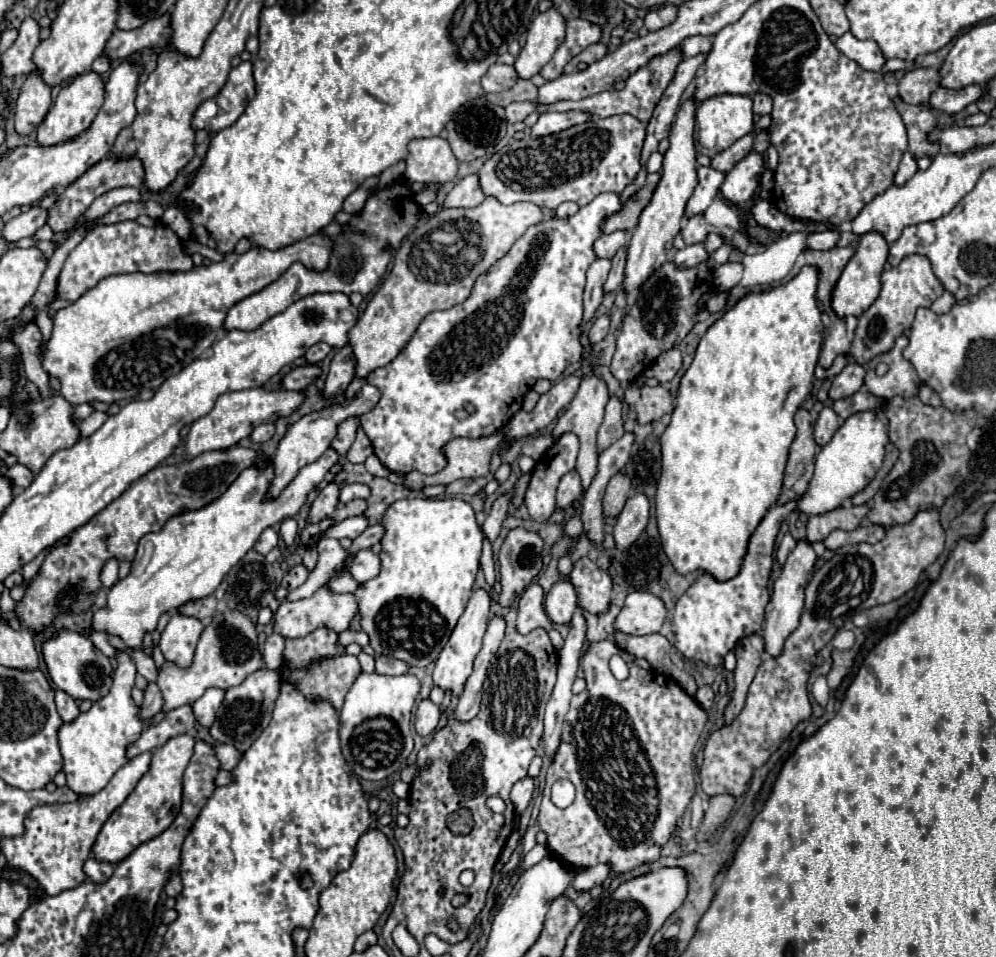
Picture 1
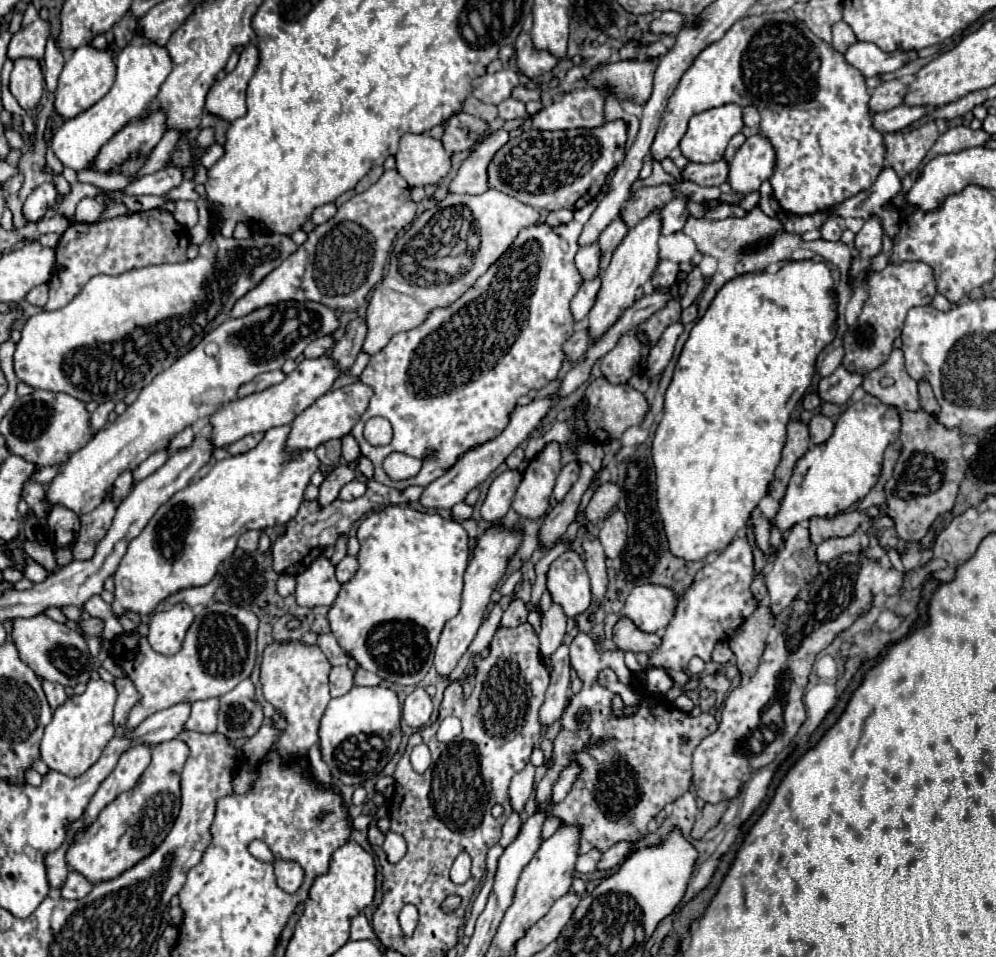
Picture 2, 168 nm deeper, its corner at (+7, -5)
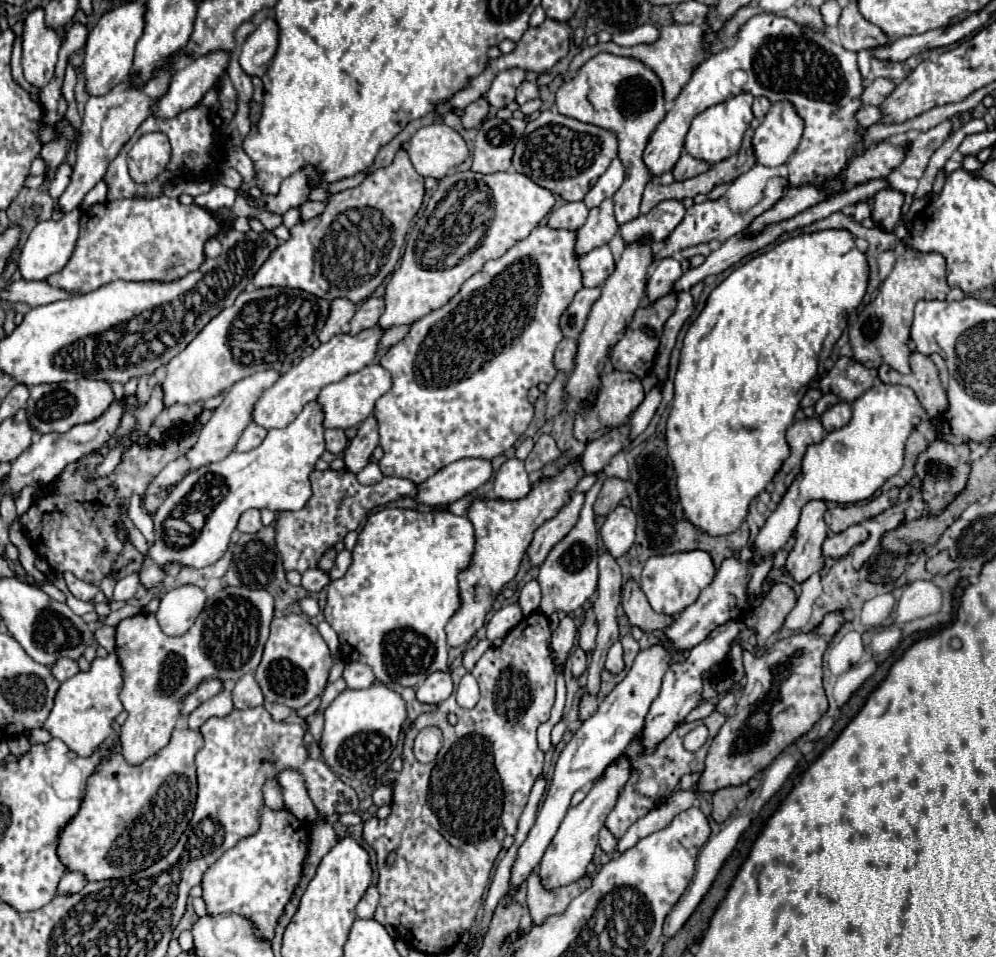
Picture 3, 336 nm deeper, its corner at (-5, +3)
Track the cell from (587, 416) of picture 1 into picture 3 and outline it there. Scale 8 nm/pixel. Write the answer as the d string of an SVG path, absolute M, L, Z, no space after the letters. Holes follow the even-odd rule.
M576 492L568 506L564 506L554 518L546 520L534 532L534 538L532 538L532 542L528 546L528 552L526 552L526 558L528 558L530 566L540 566L542 560L546 558L546 554L550 552L550 548L554 544L558 544L570 532L570 528L574 528L578 516L580 516L582 504L584 504L584 494Z

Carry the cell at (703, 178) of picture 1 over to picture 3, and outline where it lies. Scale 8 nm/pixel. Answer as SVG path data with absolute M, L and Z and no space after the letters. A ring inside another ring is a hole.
M666 200L654 206L648 214L640 214L638 218L620 226L620 236L624 244L632 244L634 240L642 240L642 236L650 236L650 240L658 242L668 238L668 234L682 222L686 208L676 200Z

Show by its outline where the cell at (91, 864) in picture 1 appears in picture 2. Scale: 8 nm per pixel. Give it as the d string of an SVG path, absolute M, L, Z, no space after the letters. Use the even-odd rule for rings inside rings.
M70 870L68 878L66 878L66 884L62 888L62 896L64 898L82 898L86 894L90 894L90 890L94 888L94 884L90 880L86 880L86 876L82 876L80 872L74 872Z

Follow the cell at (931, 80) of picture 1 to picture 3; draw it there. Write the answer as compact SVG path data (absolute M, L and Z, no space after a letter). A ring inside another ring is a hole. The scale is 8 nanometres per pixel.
M878 78L874 80L868 88L864 88L860 100L862 100L862 106L880 106L884 102L884 98L896 88L894 82L886 80L886 78Z

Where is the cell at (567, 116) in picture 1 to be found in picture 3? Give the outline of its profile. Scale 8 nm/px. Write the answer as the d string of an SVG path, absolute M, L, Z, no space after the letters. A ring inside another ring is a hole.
M600 52L590 58L572 80L564 82L558 88L556 106L564 116L606 128L608 132L614 132L614 136L618 136L618 158L624 166L626 178L618 192L614 192L612 196L614 216L618 224L634 220L640 214L638 208L644 186L654 180L642 162L642 152L648 136L666 116L662 82L658 80L658 76L654 76L654 72L650 72L650 68L646 68L646 64L642 64L640 60Z

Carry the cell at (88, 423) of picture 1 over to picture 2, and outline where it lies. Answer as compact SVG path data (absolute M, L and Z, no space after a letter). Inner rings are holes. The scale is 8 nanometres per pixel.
M102 402L96 412L90 416L90 428L96 432L108 422L108 414L114 410L114 402Z

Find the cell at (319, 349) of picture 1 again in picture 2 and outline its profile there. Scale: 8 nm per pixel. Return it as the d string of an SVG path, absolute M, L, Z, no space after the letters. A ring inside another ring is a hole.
M324 336L324 338L318 338L318 340L314 340L314 342L310 342L308 346L306 346L306 350L304 350L304 356L306 358L318 358L318 356L324 356L328 350L330 350L330 346L334 344L334 338L332 336Z

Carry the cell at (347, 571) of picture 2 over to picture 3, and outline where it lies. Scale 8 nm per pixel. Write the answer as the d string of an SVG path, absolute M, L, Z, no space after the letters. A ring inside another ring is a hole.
M342 550L338 556L336 556L336 560L334 560L334 566L332 566L332 570L330 570L330 580L338 580L338 578L342 578L344 574L346 574L346 570L350 568L350 564L352 564L352 554L348 552L348 550Z

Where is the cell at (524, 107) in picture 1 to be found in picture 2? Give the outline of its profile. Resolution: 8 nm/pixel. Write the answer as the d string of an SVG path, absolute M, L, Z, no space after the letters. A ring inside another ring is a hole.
M508 98L508 100L500 102L500 104L498 104L498 116L500 116L502 120L524 118L524 116L526 116L524 102L520 102L520 100L514 100L514 98Z

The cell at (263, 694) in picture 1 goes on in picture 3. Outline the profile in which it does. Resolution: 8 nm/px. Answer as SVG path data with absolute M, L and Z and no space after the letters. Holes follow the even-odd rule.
M246 674L236 682L236 686L232 690L232 700L234 700L234 708L240 708L240 710L264 704L262 690L258 688L252 674Z

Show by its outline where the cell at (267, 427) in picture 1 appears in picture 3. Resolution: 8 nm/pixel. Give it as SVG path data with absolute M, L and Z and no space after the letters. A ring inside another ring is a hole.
M250 422L248 428L244 430L244 434L240 436L240 440L238 440L238 444L236 444L236 450L238 450L238 452L252 450L252 448L256 448L256 446L264 440L264 436L266 436L266 430L264 430L262 426Z

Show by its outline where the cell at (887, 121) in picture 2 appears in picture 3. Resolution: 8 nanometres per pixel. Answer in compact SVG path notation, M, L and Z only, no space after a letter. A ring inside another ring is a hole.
M862 106L858 112L856 112L856 118L859 129L868 128L872 124L878 124L880 122L880 110L876 106Z

